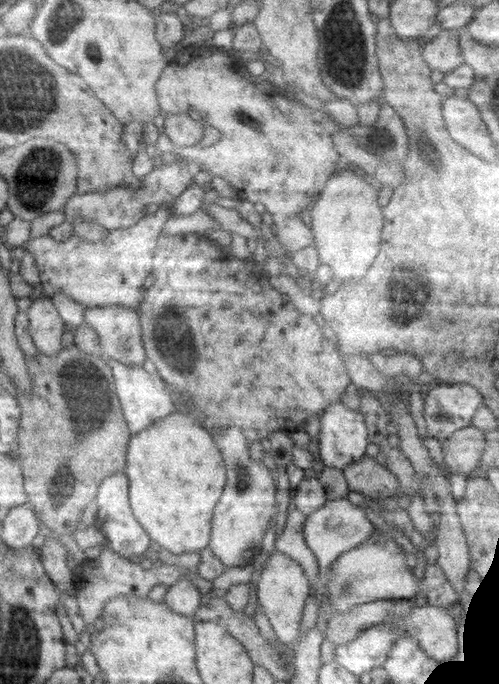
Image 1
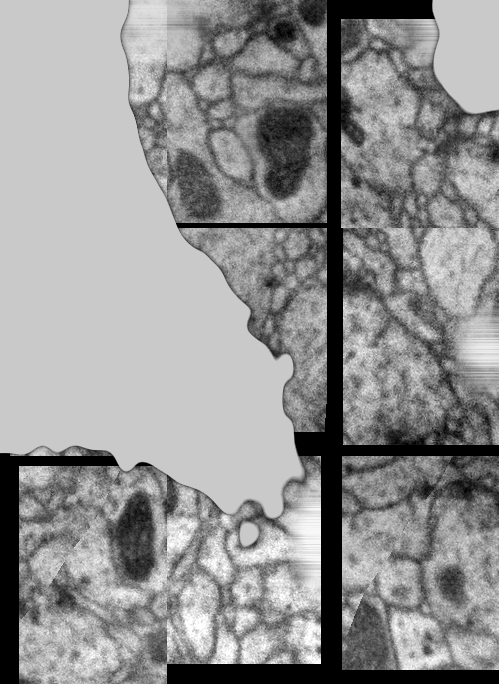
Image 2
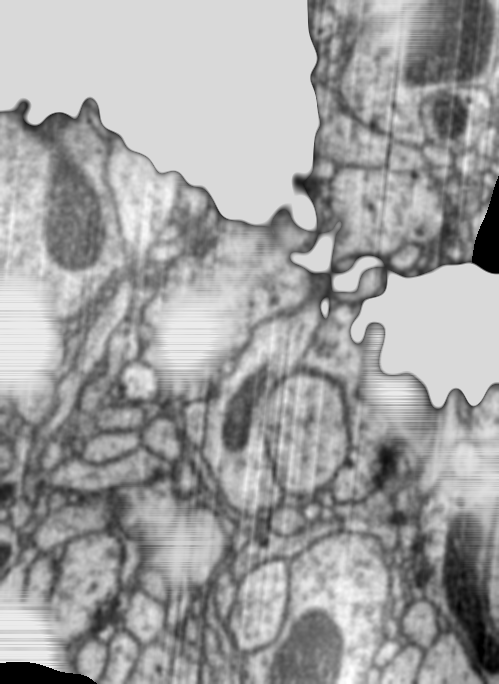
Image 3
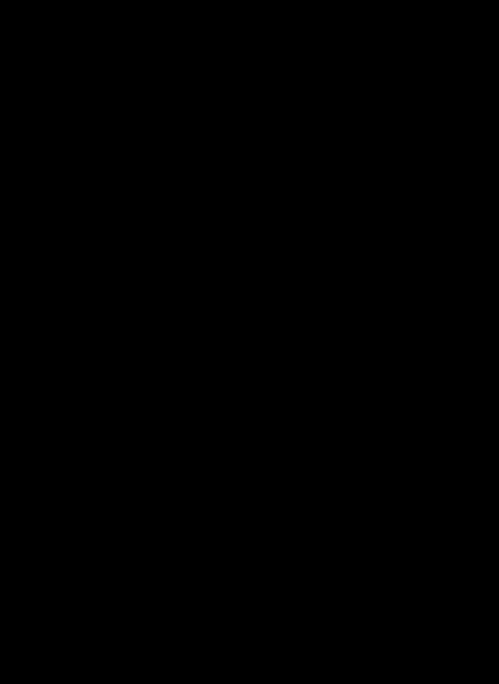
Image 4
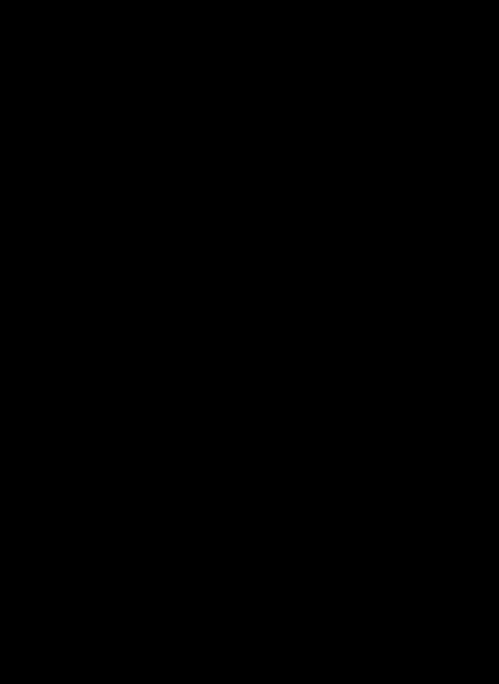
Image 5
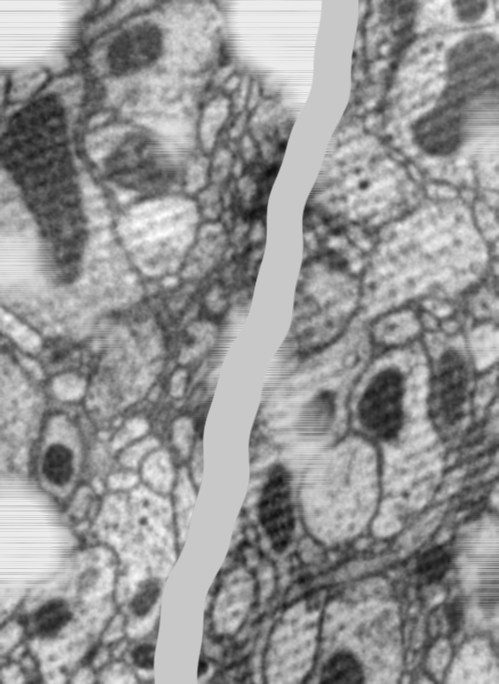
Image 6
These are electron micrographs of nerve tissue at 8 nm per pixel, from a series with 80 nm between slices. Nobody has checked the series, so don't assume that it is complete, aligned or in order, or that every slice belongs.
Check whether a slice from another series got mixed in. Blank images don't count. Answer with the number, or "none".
none

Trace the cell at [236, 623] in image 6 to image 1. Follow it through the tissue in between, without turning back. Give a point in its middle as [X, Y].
[283, 587]

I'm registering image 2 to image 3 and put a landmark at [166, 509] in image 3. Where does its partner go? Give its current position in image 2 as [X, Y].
[234, 583]

